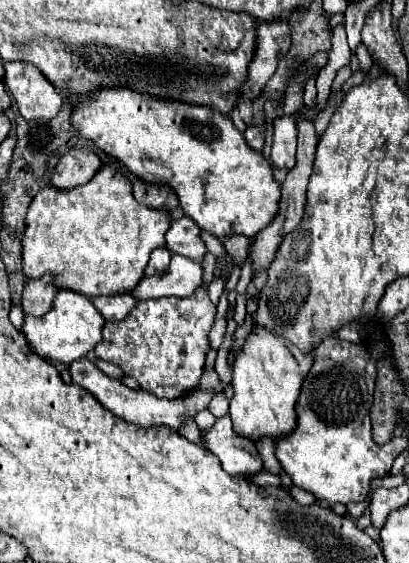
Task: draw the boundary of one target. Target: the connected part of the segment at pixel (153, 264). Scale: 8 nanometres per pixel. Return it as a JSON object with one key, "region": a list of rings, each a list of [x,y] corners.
{"region":[[[156,248],[150,254],[150,262],[148,262],[150,270],[146,270],[146,272],[148,272],[148,276],[152,274],[152,270],[158,272],[158,274],[162,274],[162,270],[166,270],[168,264],[170,264],[170,252],[168,252],[168,248]]]}

